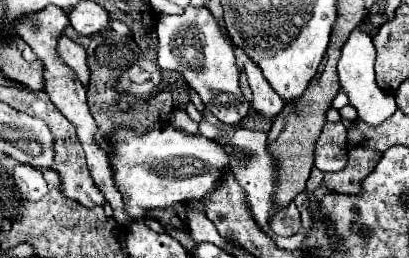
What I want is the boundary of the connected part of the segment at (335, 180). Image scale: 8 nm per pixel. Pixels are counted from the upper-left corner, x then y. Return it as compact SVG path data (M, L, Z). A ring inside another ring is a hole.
M349 148L347 166L339 172L325 172L323 184L339 194L361 192L361 180L377 166L381 160L379 152L369 152L365 148Z

